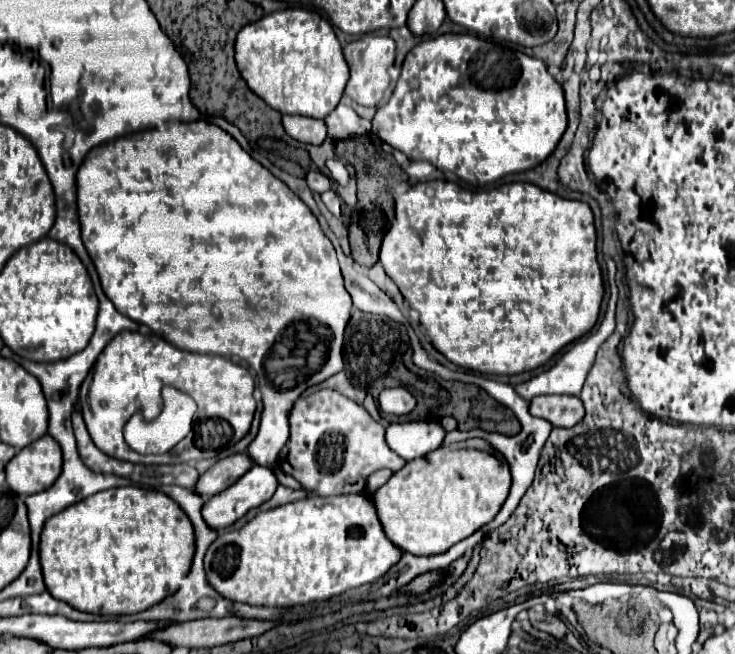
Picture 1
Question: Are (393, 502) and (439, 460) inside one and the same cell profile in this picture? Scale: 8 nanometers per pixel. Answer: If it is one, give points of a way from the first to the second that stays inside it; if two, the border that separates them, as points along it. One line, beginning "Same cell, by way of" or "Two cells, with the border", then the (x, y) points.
Same cell, by way of (402, 495)

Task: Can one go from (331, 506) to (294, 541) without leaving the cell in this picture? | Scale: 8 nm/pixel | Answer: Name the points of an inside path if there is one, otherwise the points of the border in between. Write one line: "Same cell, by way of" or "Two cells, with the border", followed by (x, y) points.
Same cell, by way of (308, 533)

